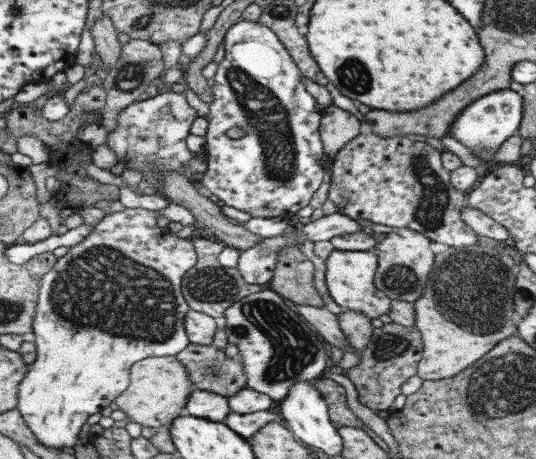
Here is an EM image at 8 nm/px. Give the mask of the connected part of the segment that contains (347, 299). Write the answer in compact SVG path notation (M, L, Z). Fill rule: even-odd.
M332 250L325 260L325 285L330 298L348 311L360 311L369 319L387 314L391 301L373 285L377 257L370 251Z

